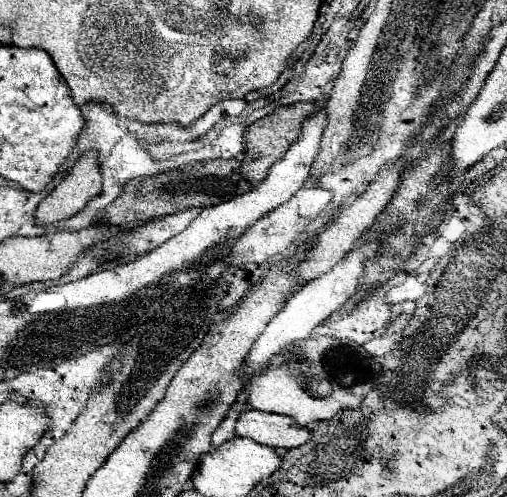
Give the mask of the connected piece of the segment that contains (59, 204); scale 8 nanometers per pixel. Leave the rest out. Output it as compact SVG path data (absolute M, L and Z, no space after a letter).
M83 154L63 182L35 210L37 226L67 220L81 212L85 204L101 192L101 172L97 154Z

